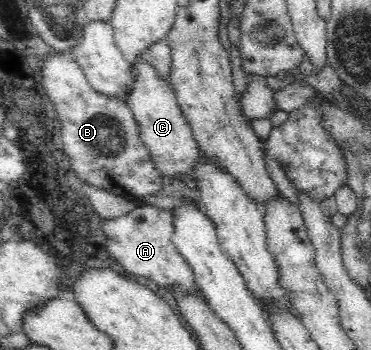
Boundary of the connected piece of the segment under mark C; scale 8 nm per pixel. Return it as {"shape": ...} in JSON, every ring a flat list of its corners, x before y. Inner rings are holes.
{"shape":[[145,55,137,56,135,64,129,64,133,75,133,86,127,92,126,105,133,113,139,127,139,135,143,145,151,152,151,158,161,174,189,174,189,168,194,168,199,160,197,141,191,135,191,127,177,104,175,93,170,83,157,74,156,68,147,62]]}

